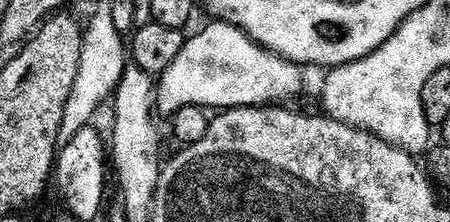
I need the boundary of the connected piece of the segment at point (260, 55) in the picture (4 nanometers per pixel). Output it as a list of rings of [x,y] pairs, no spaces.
[[[209,24],[193,38],[188,37],[175,60],[158,77],[153,94],[156,113],[172,117],[185,107],[196,106],[199,109],[224,111],[245,106],[262,107],[269,101],[285,102],[297,97],[303,90],[302,69],[294,63],[286,62],[276,55],[263,50],[257,43],[241,33],[235,26],[228,24]]]

